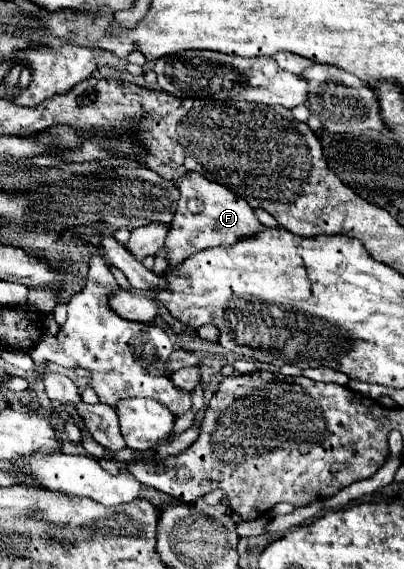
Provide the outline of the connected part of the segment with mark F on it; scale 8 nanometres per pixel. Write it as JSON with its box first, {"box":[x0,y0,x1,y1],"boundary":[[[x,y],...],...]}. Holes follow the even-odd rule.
{"box":[164,171,264,263],"boundary":[[[196,171],[186,173],[176,181],[176,187],[180,191],[178,199],[178,211],[172,219],[172,229],[168,233],[168,239],[164,243],[164,249],[168,253],[168,263],[178,263],[190,253],[202,251],[204,247],[216,247],[216,245],[228,245],[244,235],[254,235],[258,229],[264,229],[264,225],[256,219],[252,207],[226,187],[220,187],[218,183],[208,181],[204,175],[198,175]],[[188,199],[200,199],[204,203],[202,213],[192,213],[186,203]]]}

